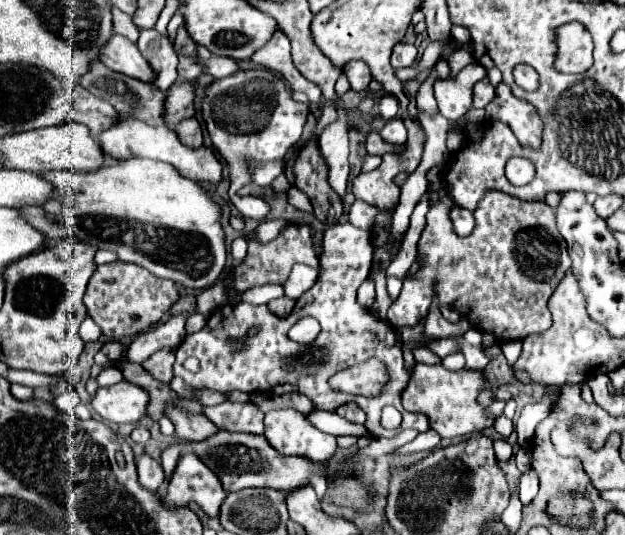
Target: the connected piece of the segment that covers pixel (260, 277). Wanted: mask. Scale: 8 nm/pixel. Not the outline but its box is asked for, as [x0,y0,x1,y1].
[229,226,319,292]

